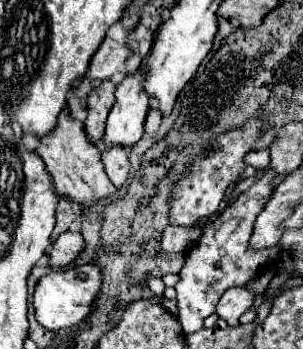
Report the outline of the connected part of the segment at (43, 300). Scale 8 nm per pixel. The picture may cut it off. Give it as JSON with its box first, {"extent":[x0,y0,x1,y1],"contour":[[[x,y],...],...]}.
{"extent":[33,263,101,331],"contour":[[[91,263],[43,275],[37,281],[37,287],[33,293],[37,323],[49,331],[57,331],[57,329],[73,327],[77,323],[87,321],[89,313],[93,313],[95,309],[95,295],[99,293],[99,287],[101,287],[101,275],[99,275],[99,269]]]}

